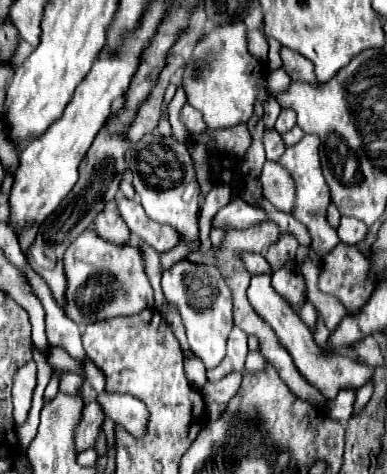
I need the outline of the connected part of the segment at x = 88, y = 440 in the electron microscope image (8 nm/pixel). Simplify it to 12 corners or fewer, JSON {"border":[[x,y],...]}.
{"border":[[96,400],[84,406],[76,452],[94,448],[106,414]]}

